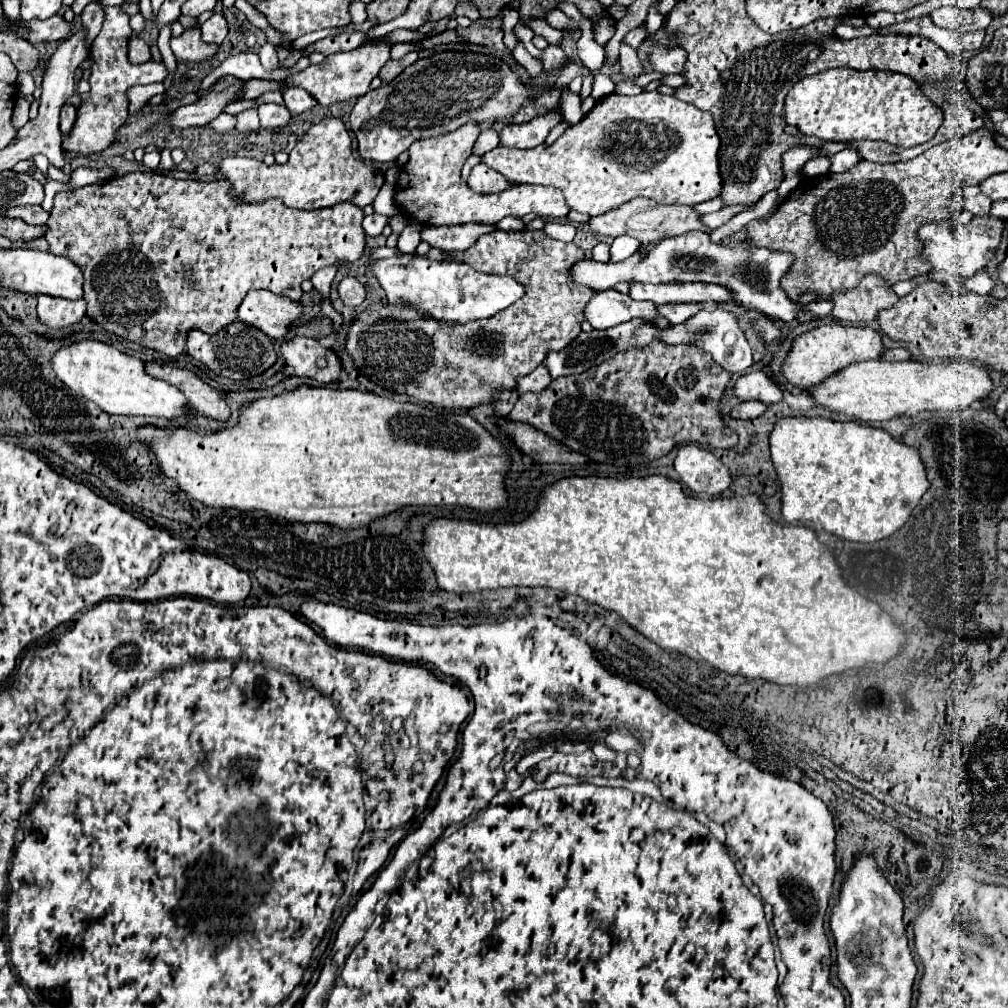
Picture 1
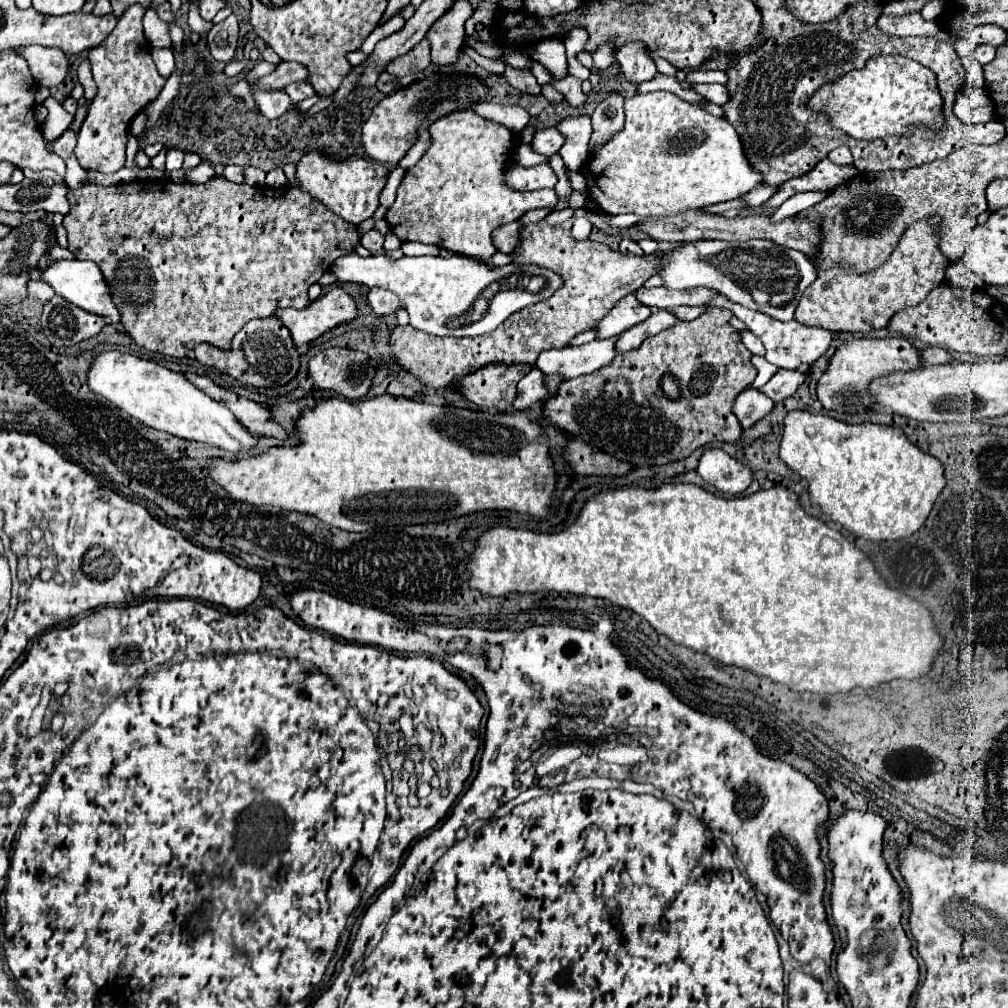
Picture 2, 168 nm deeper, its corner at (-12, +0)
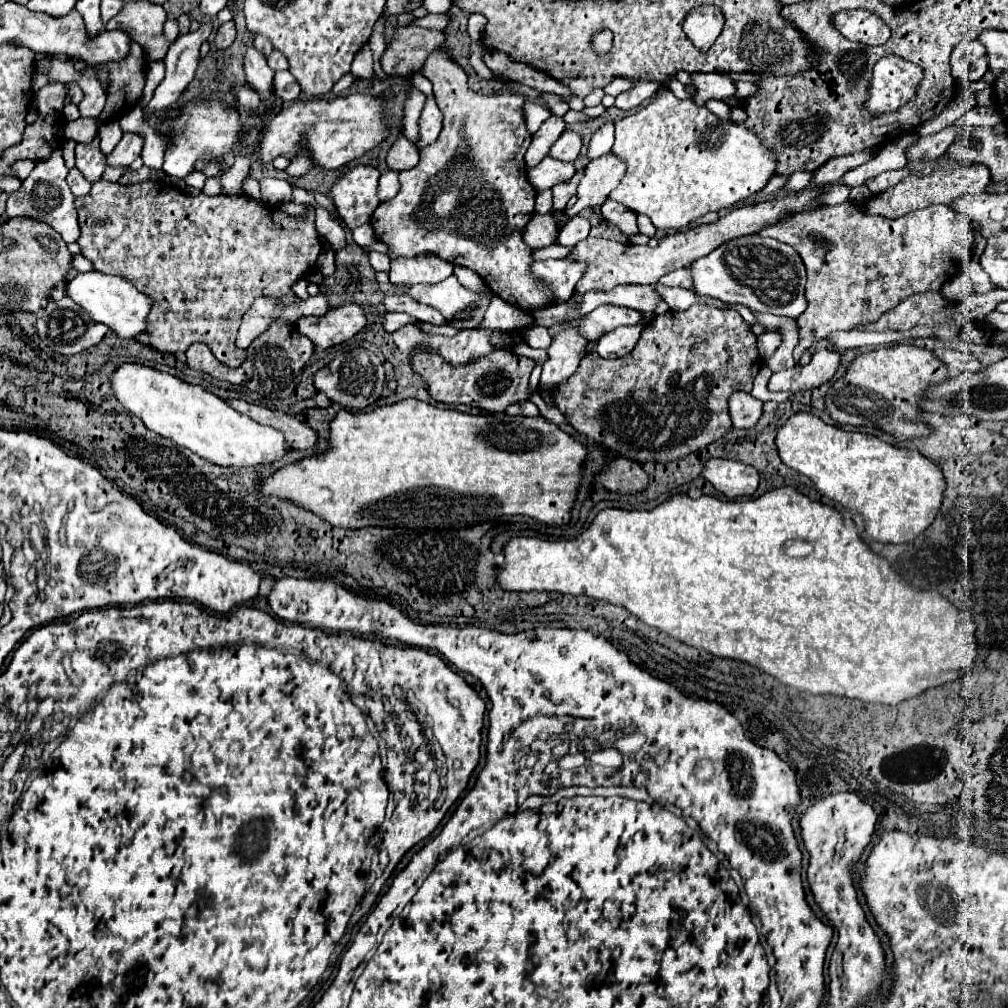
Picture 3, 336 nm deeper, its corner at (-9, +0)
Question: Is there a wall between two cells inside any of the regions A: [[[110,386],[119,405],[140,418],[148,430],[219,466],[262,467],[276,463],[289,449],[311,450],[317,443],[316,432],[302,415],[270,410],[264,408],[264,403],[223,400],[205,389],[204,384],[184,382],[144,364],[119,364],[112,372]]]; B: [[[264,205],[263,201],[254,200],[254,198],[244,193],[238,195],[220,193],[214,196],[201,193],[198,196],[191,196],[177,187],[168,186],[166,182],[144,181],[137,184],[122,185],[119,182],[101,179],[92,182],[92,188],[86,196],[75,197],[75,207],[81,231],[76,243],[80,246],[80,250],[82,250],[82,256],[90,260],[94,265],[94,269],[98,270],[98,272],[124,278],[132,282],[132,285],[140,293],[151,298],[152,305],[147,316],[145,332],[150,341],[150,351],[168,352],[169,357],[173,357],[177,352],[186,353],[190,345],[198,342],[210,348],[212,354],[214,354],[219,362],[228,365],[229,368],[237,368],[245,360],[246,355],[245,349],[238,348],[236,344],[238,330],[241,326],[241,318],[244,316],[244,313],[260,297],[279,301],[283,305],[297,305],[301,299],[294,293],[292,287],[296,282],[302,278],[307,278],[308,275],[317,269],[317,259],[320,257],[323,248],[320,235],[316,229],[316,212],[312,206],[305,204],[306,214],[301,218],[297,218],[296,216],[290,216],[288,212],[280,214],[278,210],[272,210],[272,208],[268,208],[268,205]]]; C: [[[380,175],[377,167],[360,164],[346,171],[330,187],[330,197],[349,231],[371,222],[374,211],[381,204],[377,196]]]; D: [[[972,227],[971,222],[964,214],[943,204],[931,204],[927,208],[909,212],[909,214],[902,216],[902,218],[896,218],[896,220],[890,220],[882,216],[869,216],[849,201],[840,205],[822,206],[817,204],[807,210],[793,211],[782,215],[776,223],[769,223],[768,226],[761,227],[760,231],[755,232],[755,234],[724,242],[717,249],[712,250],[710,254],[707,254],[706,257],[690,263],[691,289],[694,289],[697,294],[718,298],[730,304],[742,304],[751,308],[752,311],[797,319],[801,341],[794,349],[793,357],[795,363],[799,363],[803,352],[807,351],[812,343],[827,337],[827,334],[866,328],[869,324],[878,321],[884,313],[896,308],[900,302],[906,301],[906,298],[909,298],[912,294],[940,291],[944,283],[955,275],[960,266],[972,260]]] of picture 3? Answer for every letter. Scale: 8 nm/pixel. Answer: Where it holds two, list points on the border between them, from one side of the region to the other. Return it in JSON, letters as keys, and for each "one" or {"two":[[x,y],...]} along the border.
{"A":{"two":[[225,400],[237,411],[277,429],[289,448]]},"B":"one","C":"one","D":{"two":[[754,234],[769,236],[787,243],[801,259],[806,270],[806,307],[797,318]]}}

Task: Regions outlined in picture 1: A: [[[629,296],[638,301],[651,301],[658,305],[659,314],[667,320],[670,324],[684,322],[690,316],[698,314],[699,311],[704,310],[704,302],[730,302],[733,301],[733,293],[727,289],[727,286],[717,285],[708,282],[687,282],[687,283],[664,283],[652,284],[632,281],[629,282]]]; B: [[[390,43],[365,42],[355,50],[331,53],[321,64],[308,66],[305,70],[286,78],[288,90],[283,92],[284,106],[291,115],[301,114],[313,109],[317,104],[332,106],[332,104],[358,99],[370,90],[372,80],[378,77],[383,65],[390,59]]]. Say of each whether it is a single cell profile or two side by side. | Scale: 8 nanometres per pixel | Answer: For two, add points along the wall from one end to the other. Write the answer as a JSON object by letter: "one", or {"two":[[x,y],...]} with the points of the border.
{"A":{"two":[[702,303],[699,301],[666,302],[658,305]]},"B":{"two":[[289,87],[300,86],[318,103]]}}

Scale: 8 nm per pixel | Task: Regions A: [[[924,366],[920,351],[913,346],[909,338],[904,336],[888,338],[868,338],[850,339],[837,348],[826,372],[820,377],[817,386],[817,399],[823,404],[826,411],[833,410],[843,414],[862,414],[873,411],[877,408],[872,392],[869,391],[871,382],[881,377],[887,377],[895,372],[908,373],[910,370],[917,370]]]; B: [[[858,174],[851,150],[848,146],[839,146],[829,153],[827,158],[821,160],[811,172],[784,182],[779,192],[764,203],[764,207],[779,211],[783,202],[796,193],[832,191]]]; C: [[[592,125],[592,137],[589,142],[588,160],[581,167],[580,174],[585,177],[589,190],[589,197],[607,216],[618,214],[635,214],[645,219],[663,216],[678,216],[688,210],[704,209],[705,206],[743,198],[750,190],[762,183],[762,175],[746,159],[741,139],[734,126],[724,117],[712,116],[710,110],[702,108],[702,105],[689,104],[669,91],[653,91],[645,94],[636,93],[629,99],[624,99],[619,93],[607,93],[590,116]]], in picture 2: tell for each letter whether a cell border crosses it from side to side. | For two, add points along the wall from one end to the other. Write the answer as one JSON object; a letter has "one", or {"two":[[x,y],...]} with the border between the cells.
{"A":"one","B":{"two":[[828,158],[840,165],[853,165]]},"C":{"two":[[624,99],[623,127],[588,155]]}}

